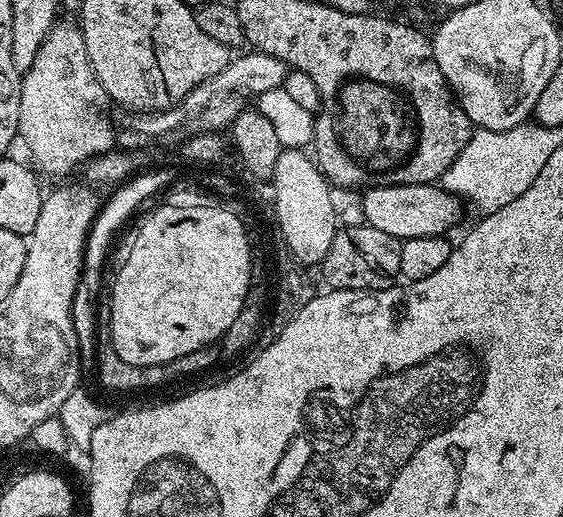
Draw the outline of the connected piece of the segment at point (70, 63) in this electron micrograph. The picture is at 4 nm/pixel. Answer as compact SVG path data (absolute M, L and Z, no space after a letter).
M55 21L44 44L40 44L40 52L36 52L36 60L32 60L32 64L22 74L18 133L21 141L26 141L26 146L34 157L33 165L43 175L70 174L77 166L78 169L85 167L87 162L115 149L114 126L110 123L109 116L102 111L108 106L108 99L100 80L96 80L96 72L92 72L82 31L75 23L73 26L70 22L62 21Z

